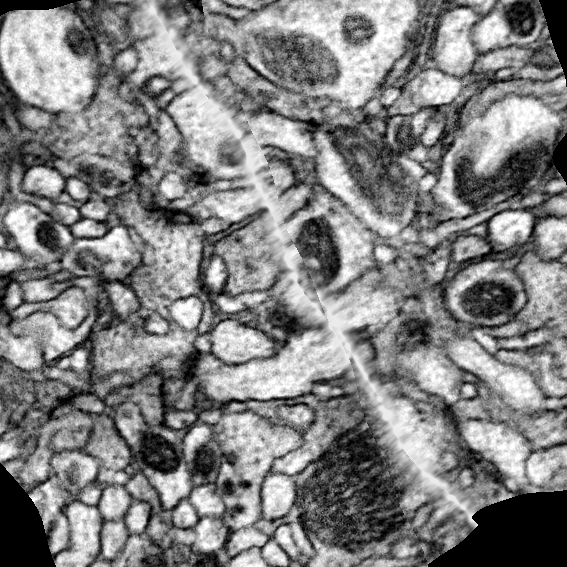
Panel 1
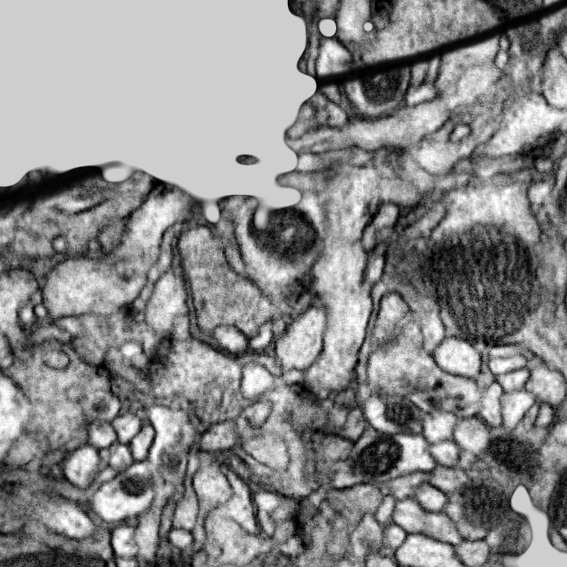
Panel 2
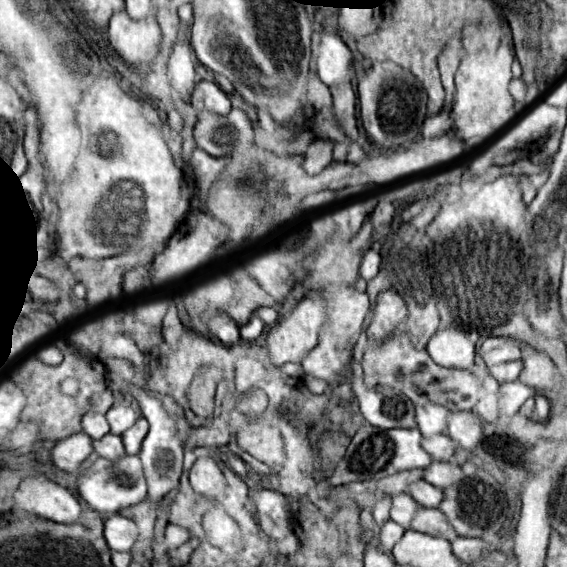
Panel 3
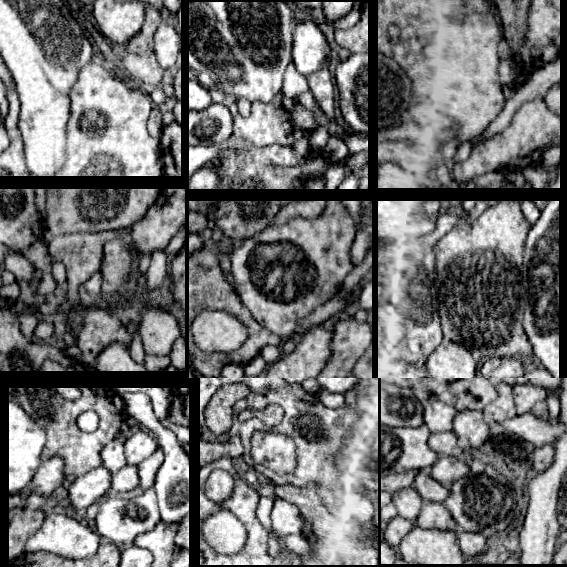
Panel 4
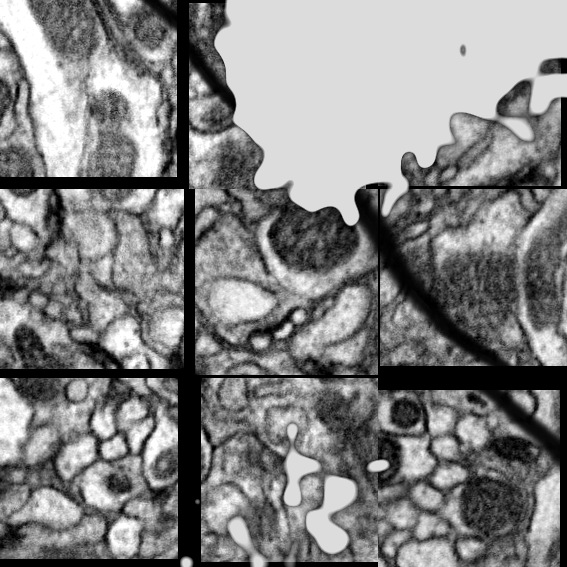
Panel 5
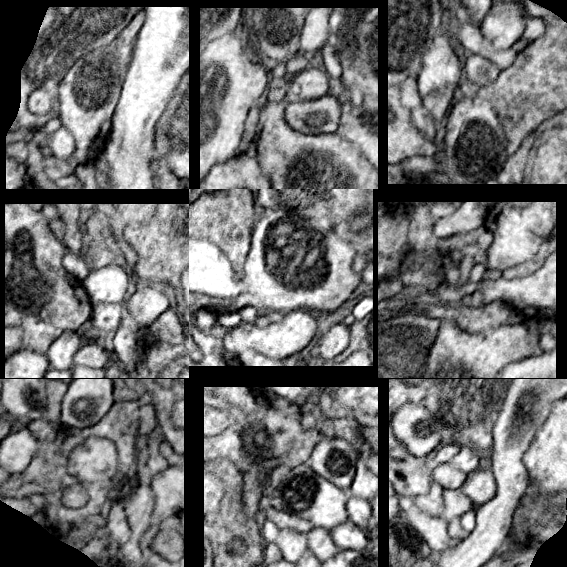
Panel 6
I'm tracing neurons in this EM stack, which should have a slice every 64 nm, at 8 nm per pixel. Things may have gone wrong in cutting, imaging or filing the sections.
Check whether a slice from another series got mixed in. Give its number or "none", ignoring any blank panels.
none

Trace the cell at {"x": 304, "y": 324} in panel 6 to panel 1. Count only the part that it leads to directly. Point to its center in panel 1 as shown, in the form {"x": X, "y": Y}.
{"x": 231, "y": 343}

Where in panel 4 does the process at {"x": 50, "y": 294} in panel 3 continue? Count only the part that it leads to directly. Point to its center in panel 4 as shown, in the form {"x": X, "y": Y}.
{"x": 17, "y": 263}

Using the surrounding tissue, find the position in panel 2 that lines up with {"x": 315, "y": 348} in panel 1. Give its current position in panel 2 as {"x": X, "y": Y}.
{"x": 332, "y": 267}

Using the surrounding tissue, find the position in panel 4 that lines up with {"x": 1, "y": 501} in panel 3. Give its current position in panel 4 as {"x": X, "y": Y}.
{"x": 24, "y": 543}

